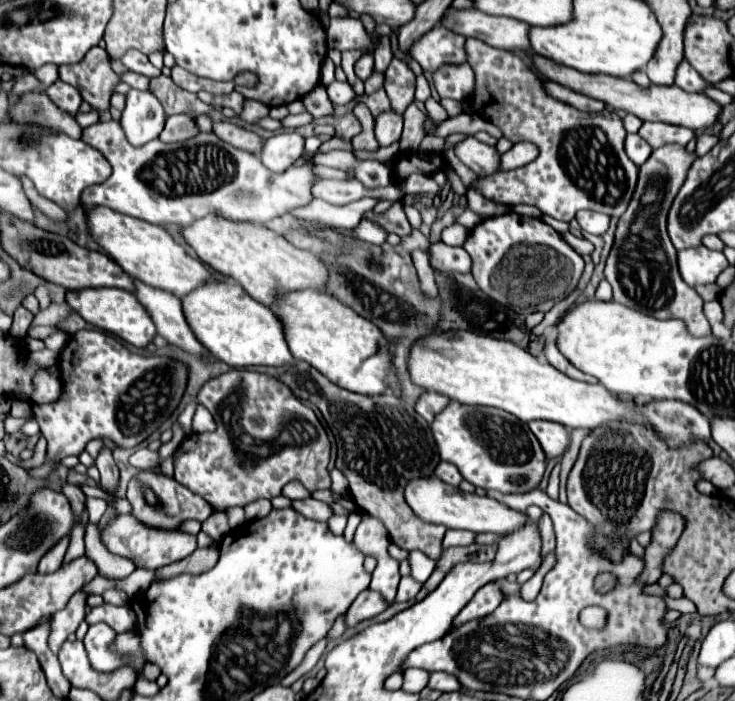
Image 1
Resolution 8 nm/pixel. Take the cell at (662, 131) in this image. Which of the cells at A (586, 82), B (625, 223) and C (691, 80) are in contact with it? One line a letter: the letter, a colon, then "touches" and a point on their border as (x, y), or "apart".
A: touches (671, 124)
B: touches (670, 142)
C: apart

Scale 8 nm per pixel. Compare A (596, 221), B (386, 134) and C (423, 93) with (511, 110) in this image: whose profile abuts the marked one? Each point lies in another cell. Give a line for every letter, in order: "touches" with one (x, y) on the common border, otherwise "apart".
A: touches (592, 210)
B: apart
C: apart

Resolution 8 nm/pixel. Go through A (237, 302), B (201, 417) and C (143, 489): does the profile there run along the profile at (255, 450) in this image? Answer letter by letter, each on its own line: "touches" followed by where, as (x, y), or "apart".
A: touches (240, 367)
B: touches (208, 431)
C: touches (193, 492)

